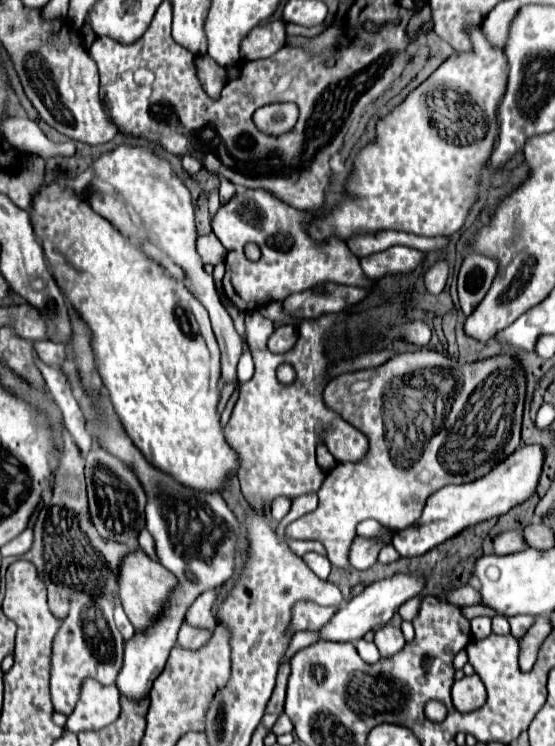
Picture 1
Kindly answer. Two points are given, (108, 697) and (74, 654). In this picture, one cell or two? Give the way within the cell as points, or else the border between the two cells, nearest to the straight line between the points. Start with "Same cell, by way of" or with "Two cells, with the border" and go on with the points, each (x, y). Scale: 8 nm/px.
Two cells, with the border (68, 717), (73, 713), (75, 706), (78, 706), (81, 688), (85, 680), (93, 679), (99, 682), (99, 684), (108, 687), (116, 685)

